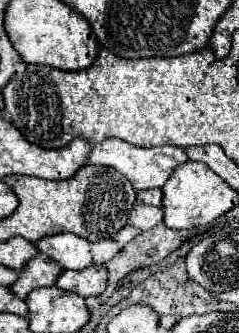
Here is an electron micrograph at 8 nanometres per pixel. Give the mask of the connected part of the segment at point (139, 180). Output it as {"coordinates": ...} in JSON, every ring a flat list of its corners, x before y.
{"coordinates":[[108,139,108,141,102,141,100,145,94,145,92,147,92,153,90,153,90,163,94,165,104,165,104,167,112,167,116,169,118,173,122,173,136,191,140,189,152,189,152,187,162,187,168,177,170,177,172,171,179,165,188,161,188,155,182,147,150,147,150,149,144,149,144,147,134,147,126,141,118,141,118,139]]}

